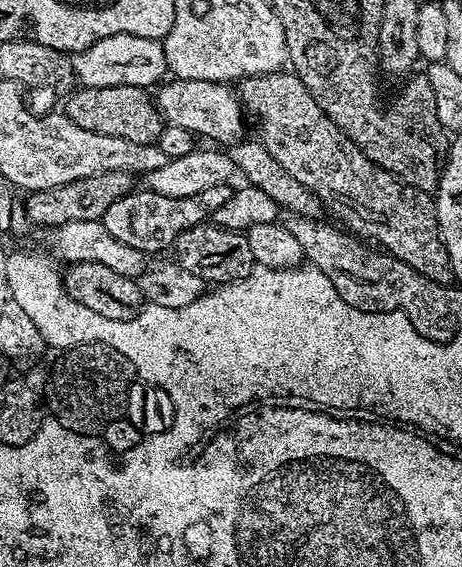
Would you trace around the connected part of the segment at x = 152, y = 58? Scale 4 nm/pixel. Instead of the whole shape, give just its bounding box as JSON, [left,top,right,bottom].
[71,35,167,87]

